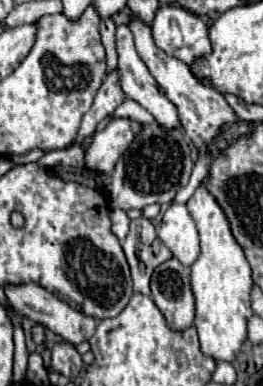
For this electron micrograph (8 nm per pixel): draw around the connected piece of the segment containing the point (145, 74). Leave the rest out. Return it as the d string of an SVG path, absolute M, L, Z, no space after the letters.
M117 26L117 52L119 52L119 74L121 74L121 88L123 92L139 102L145 110L149 110L155 118L157 124L161 124L163 128L181 128L179 116L177 116L177 108L173 108L173 102L165 96L165 92L161 92L161 88L157 88L157 80L153 80L149 68L145 66L145 62L137 56L135 44L133 44L133 34L129 32L129 26Z

